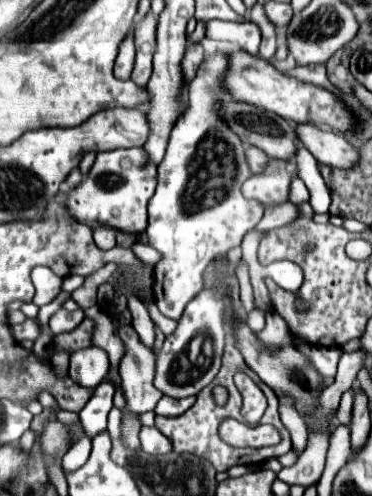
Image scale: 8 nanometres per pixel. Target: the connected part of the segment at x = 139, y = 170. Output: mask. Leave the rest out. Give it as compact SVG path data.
M143 149L103 151L97 153L97 159L87 177L77 187L67 191L65 207L75 221L89 225L91 229L113 227L139 235L147 225L147 201L153 197L155 185L157 169L145 161Z

